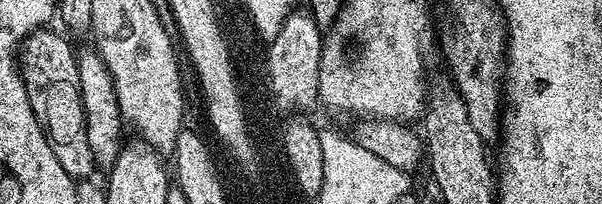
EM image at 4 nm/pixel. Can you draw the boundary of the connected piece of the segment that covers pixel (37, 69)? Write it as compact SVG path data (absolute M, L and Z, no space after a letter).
M36 29L23 40L17 62L31 108L35 110L53 153L57 153L57 161L61 161L61 169L65 169L73 180L87 181L94 176L91 174L96 174L97 168L93 152L89 150L89 137L83 132L85 113L77 73L77 51L61 36L47 30L51 29Z

